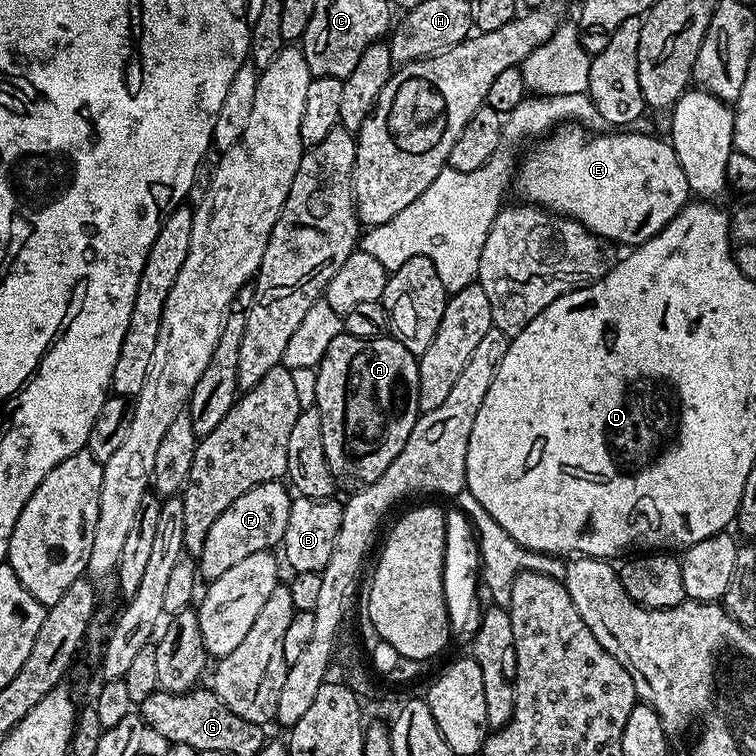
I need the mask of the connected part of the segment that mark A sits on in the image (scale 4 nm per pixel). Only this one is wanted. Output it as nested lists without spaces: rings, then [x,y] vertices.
[[[341,331],[340,336],[334,338],[334,342],[330,342],[330,346],[326,346],[326,354],[316,368],[316,377],[318,378],[318,390],[314,406],[320,411],[322,418],[322,446],[326,446],[326,458],[330,470],[338,478],[349,476],[350,479],[357,480],[355,483],[360,486],[373,484],[378,478],[382,478],[382,474],[386,474],[386,466],[390,466],[390,462],[394,462],[394,458],[398,458],[398,454],[406,446],[406,438],[410,438],[410,430],[414,430],[416,419],[422,415],[420,411],[420,362],[418,357],[410,350],[406,350],[406,346],[402,346],[402,342],[391,335],[385,334],[376,336],[373,340],[367,340],[366,338],[354,338],[348,332]]]

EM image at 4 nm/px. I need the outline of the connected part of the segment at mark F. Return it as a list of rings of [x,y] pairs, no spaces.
[[[271,480],[246,490],[242,498],[230,502],[230,506],[226,506],[226,510],[218,514],[214,526],[210,526],[206,534],[202,550],[198,553],[199,575],[203,579],[205,576],[205,581],[208,582],[217,580],[222,578],[222,574],[226,574],[226,570],[230,570],[230,566],[242,562],[242,558],[250,558],[250,554],[275,549],[275,544],[277,547],[286,534],[286,522],[290,522],[293,499],[293,493],[287,483]]]

